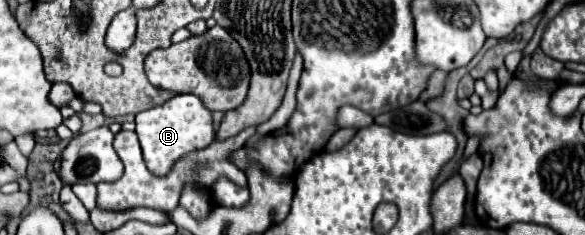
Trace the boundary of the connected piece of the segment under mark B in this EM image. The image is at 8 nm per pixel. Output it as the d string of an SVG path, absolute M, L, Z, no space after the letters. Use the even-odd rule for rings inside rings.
M193 93L175 95L173 99L165 101L163 105L137 113L135 133L139 135L147 169L153 175L167 175L179 159L183 159L185 155L193 153L193 151L201 151L215 141L213 113Z

